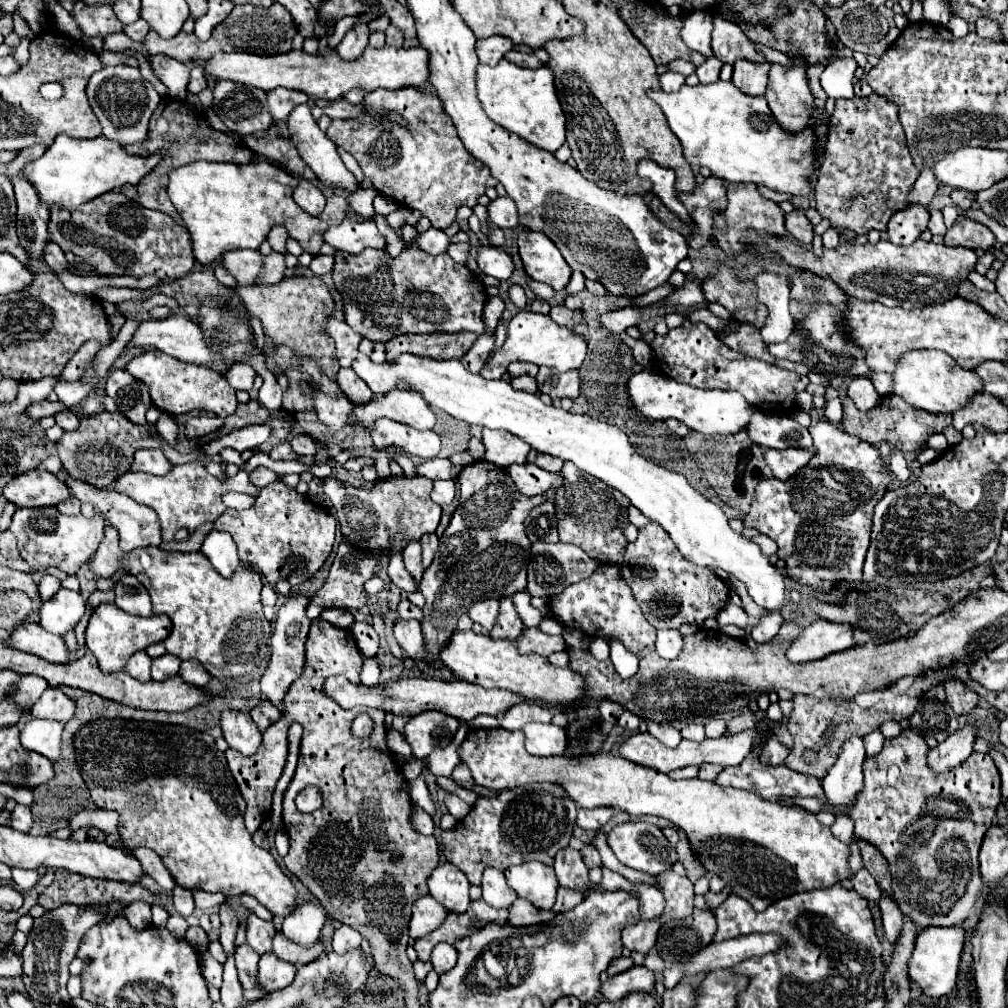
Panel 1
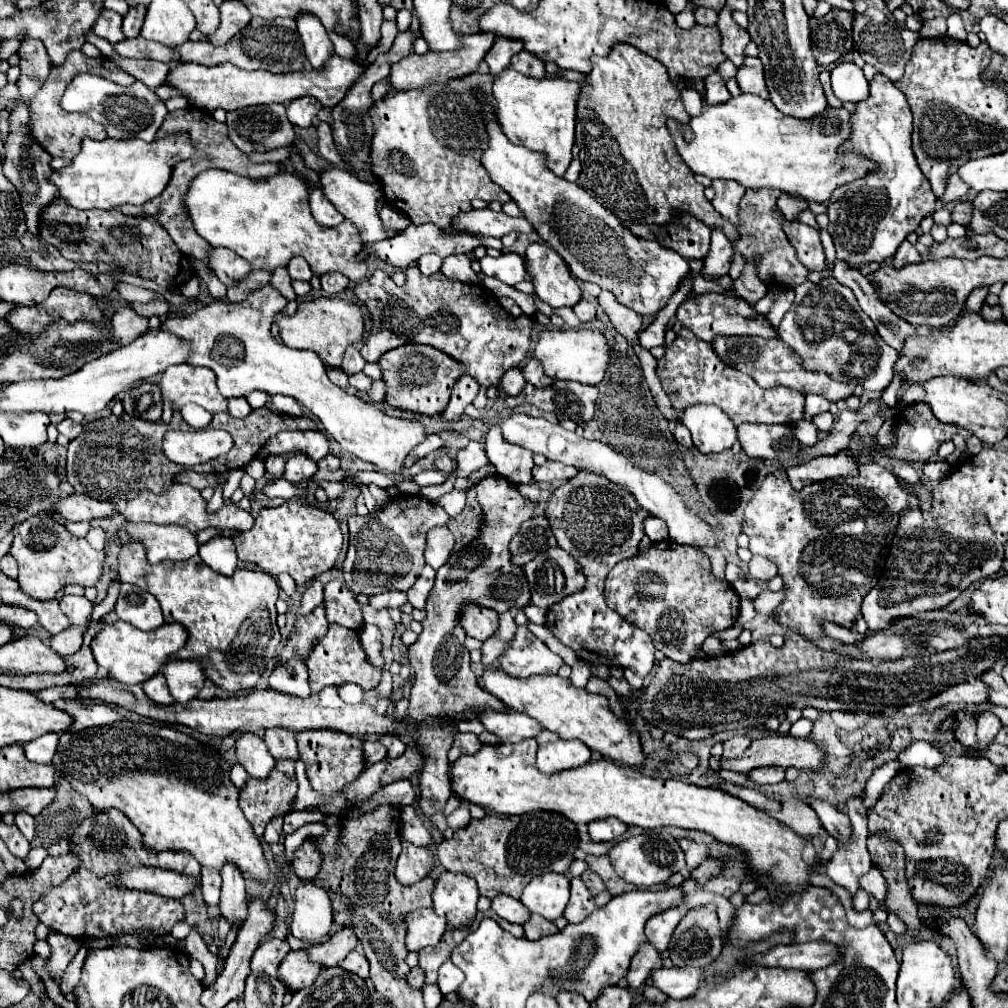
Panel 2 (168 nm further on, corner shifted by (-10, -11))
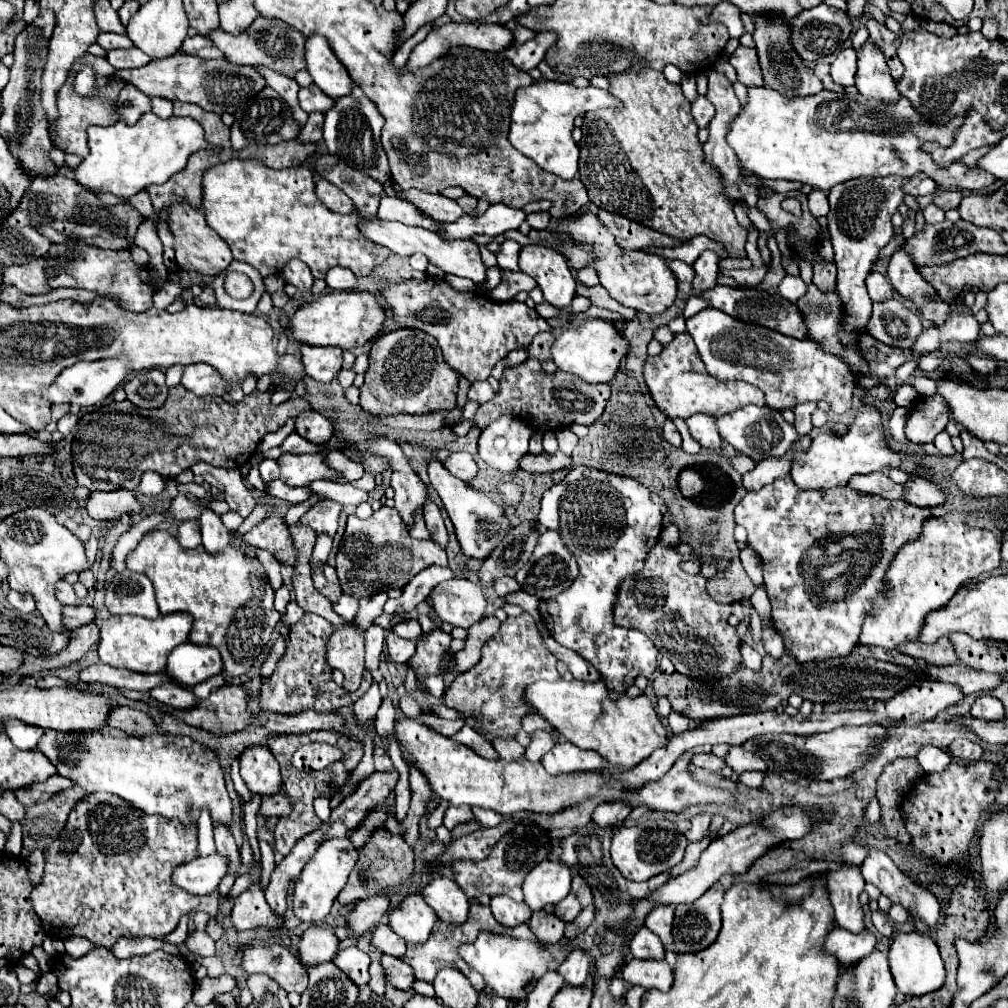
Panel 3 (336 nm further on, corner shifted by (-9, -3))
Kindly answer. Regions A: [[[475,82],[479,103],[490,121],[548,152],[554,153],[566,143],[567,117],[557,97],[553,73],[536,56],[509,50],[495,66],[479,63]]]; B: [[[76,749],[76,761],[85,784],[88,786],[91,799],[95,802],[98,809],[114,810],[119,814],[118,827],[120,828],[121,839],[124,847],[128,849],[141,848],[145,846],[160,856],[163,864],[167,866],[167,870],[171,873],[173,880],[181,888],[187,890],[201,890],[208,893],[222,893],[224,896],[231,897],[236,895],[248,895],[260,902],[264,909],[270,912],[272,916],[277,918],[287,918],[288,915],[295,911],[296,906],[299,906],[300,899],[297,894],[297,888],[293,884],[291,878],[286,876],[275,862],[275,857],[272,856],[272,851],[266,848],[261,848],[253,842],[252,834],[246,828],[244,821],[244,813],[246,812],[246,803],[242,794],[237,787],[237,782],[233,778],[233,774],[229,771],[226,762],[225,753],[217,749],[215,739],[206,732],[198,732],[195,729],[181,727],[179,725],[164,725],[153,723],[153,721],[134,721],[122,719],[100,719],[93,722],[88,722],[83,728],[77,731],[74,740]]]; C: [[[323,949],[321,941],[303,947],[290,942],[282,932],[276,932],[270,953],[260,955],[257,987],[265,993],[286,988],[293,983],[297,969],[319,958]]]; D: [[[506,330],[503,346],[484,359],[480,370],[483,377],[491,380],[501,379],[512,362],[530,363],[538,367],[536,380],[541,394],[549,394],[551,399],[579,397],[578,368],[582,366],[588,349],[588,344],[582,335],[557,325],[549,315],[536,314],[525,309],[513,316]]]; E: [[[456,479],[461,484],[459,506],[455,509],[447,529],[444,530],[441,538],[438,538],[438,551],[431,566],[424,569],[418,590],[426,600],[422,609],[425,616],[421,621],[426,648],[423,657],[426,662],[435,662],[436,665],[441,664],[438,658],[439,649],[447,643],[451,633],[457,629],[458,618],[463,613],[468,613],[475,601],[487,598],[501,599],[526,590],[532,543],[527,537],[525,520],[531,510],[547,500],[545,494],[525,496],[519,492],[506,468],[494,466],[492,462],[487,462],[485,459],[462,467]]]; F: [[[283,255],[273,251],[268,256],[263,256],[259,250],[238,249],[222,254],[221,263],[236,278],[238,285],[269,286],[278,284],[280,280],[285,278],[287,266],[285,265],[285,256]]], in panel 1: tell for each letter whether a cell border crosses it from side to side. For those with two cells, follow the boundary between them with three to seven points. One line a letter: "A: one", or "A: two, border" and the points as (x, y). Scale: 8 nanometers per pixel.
A: two, border (504, 57), (521, 67), (534, 69), (544, 65)
B: one
C: two, border (269, 953), (273, 953), (279, 958), (292, 963), (297, 968)
D: two, border (538, 367), (550, 366), (559, 371), (577, 369)
E: one
F: two, border (265, 256), (263, 267), (255, 282), (256, 284)

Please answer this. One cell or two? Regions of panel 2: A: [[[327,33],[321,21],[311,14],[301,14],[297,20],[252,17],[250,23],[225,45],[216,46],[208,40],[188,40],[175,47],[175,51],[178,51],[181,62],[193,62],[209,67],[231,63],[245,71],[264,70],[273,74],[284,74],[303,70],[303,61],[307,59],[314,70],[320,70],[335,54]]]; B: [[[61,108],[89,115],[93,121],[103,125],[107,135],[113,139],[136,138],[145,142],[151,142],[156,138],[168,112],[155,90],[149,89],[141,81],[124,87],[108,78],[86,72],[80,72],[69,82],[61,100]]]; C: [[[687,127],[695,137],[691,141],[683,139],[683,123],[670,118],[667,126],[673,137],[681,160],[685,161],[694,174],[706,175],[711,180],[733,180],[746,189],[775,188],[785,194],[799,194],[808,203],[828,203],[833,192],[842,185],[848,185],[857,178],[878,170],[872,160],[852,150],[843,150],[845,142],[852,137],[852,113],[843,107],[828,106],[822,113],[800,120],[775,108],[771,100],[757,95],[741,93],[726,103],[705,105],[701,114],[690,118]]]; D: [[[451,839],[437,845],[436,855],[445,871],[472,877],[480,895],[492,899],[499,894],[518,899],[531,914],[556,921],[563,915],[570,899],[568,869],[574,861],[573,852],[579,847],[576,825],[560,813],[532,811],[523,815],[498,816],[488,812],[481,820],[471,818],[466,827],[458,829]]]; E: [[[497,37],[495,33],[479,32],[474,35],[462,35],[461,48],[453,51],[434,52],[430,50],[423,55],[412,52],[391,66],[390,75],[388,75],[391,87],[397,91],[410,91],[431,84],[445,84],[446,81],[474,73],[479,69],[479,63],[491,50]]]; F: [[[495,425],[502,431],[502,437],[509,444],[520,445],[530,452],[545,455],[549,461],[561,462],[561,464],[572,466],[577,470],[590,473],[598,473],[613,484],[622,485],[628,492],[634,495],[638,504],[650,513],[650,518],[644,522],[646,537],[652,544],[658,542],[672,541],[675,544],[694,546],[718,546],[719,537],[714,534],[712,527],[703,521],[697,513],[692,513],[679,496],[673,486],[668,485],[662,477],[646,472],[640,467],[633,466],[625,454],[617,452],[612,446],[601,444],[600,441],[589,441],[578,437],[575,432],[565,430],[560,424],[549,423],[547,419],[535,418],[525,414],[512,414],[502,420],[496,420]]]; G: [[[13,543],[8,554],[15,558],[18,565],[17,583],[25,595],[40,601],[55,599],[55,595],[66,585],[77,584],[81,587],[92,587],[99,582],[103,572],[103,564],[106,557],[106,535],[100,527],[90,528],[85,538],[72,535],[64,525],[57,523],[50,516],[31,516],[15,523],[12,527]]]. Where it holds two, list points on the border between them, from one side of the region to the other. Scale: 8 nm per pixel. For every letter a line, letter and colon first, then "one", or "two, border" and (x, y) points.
A: two, border (296, 20), (298, 35), (302, 43), (303, 54), (306, 58)
B: one
C: one
D: two, border (567, 874), (550, 871), (535, 876), (522, 889), (520, 899)
E: one
F: two, border (650, 516), (658, 516), (664, 520), (670, 540)
G: two, border (83, 538), (90, 546), (104, 551)

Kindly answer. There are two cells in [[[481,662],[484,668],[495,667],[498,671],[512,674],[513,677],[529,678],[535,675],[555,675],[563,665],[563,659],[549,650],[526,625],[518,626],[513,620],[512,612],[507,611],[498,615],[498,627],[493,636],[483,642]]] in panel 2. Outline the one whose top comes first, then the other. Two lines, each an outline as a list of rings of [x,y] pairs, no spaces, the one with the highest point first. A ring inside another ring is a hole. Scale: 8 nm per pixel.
[[[507,611],[498,615],[498,627],[493,636],[483,642],[481,662],[484,668],[496,666],[497,658],[509,647],[517,629],[512,612]]]
[[[526,625],[517,626],[509,647],[497,658],[495,668],[513,677],[529,678],[535,675],[555,675],[563,659],[549,650]]]

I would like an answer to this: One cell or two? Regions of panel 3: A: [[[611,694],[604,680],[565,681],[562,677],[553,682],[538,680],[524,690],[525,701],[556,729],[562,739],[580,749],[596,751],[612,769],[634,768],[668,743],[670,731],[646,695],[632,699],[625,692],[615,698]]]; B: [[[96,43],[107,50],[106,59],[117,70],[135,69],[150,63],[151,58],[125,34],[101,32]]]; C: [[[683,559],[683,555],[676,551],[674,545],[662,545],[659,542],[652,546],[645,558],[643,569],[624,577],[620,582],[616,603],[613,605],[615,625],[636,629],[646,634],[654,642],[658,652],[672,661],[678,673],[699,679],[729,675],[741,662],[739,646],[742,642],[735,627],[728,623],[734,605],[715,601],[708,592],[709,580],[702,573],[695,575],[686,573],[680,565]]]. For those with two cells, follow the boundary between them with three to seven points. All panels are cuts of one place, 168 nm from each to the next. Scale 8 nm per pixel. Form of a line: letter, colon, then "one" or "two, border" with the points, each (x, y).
A: one
B: two, border (134, 47), (119, 47), (107, 51)
C: one

